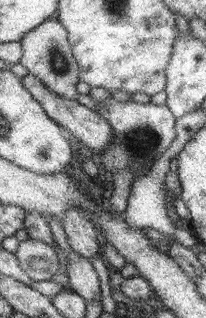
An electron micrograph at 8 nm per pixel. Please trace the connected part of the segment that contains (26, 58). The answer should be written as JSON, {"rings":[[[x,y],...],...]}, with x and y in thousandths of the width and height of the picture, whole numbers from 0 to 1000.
{"rings":[[[248,53],[155,91],[107,116],[107,179],[92,192],[136,220],[136,233],[175,242],[214,270],[238,274],[291,305],[369,314],[374,264],[388,248],[388,211],[374,204],[369,173],[354,167],[350,135],[335,129],[330,94],[291,66]]]}

